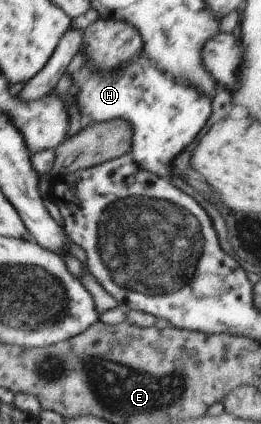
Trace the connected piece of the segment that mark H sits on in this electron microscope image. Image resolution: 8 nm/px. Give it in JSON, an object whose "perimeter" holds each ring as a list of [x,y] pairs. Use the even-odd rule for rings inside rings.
{"perimeter":[[[83,47],[75,53],[75,57],[71,59],[71,63],[67,65],[65,74],[69,75],[72,80],[72,90],[76,104],[84,119],[84,123],[105,122],[113,119],[123,119],[127,121],[132,129],[130,153],[133,160],[139,167],[147,169],[150,173],[163,177],[171,175],[173,169],[173,159],[187,149],[187,145],[193,143],[193,139],[199,135],[201,127],[205,127],[205,123],[211,117],[211,99],[203,97],[199,91],[175,83],[171,77],[167,77],[165,73],[161,73],[161,69],[157,71],[143,55],[133,61],[131,65],[125,67],[125,63],[109,73],[103,73],[101,69],[97,69],[89,59],[87,53],[83,51]]]}

